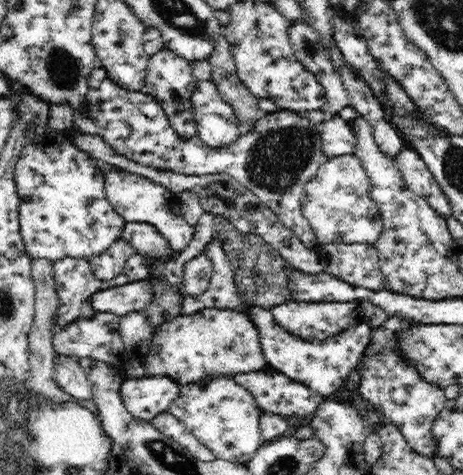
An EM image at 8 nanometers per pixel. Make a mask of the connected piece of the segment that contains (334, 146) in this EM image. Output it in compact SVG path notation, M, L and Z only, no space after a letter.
M333 114L316 128L322 140L321 150L325 156L331 158L353 153L355 135L351 124L340 118L338 114Z

